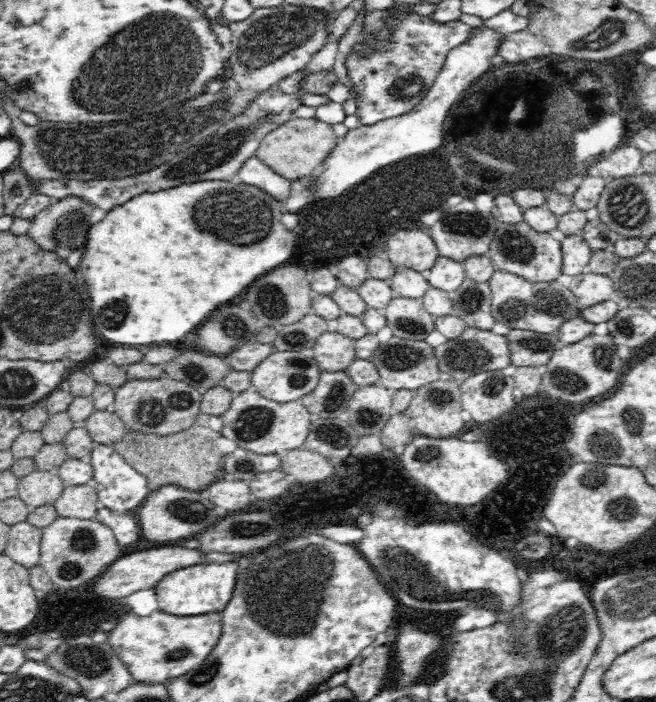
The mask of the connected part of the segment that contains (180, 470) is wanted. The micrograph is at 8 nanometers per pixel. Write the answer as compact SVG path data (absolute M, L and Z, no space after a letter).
M199 412L193 426L168 437L148 435L128 430L120 440L109 446L137 471L142 472L151 491L162 485L179 486L191 491L200 491L213 481L222 477L223 454L216 445L221 437L221 425L218 418Z

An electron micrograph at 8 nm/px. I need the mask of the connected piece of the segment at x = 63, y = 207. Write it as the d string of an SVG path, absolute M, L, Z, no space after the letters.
M66 196L66 198L54 200L48 208L39 212L30 223L30 230L27 234L32 237L40 248L51 250L59 254L62 259L68 258L74 250L83 250L87 241L87 232L94 224L92 222L92 212L94 206L91 202L79 196Z

